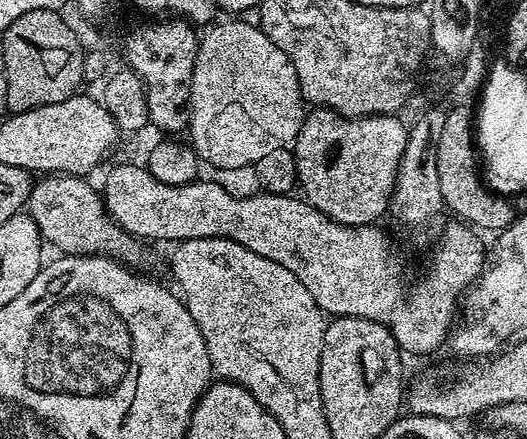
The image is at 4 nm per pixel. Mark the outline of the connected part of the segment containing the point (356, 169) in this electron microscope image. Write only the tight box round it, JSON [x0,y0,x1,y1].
[291,106,409,224]

